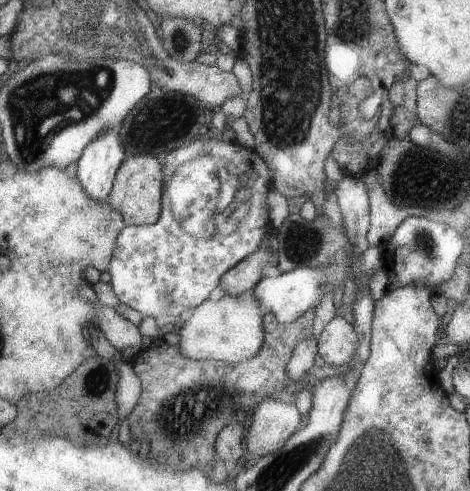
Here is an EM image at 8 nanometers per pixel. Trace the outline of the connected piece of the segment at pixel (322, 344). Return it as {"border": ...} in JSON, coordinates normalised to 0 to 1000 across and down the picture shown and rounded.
{"border":[[[713,644],[677,692],[677,727],[689,741],[723,745],[762,719],[764,688],[755,668],[723,644]]]}

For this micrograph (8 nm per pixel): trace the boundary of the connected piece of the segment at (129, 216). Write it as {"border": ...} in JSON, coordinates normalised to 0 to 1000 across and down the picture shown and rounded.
{"border":[[[277,318],[249,354],[247,379],[232,411],[260,436],[272,458],[326,458],[345,440],[345,379],[349,356],[345,332],[323,318]]]}

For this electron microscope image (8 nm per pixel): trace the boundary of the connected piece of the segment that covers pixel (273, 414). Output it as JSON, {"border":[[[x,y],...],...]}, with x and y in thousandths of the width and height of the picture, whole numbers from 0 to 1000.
{"border":[[[560,815],[540,835],[536,864],[521,880],[526,914],[523,923],[545,933],[555,933],[564,925],[583,923],[585,916],[600,914],[611,904],[611,896],[634,876],[645,847],[630,827],[619,825],[619,817],[600,821],[596,815]]]}

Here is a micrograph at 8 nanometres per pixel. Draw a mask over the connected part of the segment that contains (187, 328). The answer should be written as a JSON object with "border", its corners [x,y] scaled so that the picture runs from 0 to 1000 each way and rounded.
{"border":[[[477,601],[468,611],[440,609],[430,621],[421,621],[394,646],[394,656],[383,670],[381,717],[387,725],[415,735],[477,735],[504,739],[551,719],[560,705],[566,676],[557,664],[562,631],[551,613],[538,603],[528,615],[511,613],[511,603]]]}

